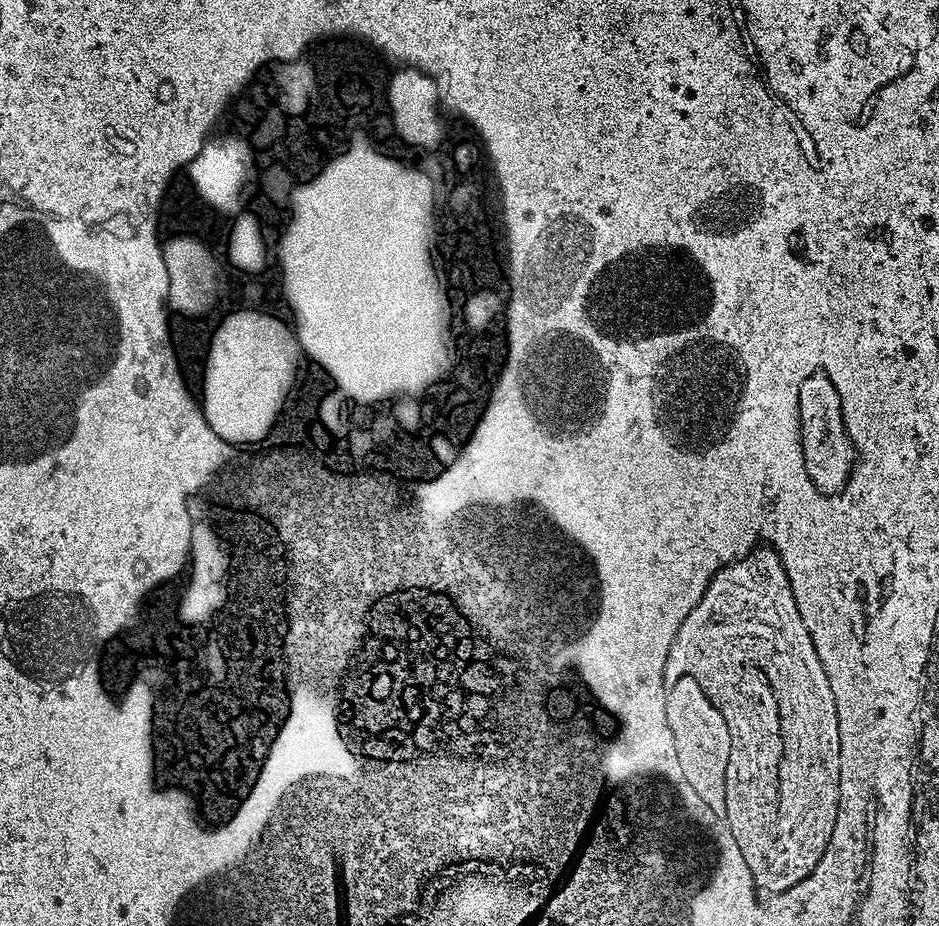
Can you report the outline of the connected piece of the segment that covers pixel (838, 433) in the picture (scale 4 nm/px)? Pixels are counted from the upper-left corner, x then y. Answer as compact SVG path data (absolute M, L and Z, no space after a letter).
M813 370L800 384L798 415L800 451L806 466L806 474L812 481L818 481L821 492L834 494L843 488L844 483L852 475L852 466L858 457L844 425L838 390L834 390L834 382L830 382L830 378L823 370Z

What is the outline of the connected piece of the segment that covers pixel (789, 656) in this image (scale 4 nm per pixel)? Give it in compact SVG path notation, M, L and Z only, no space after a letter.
M753 547L751 552L733 559L725 568L720 568L714 573L712 580L709 581L706 590L702 594L702 598L698 602L698 606L694 606L694 610L690 610L690 614L682 622L682 626L676 629L676 637L674 638L674 642L671 643L664 662L664 675L667 679L673 680L680 676L685 676L688 670L696 670L700 666L706 668L706 670L710 670L708 664L712 664L712 660L716 660L716 652L721 652L722 650L732 652L732 656L752 656L752 660L756 660L757 664L765 664L765 680L772 687L772 693L777 702L778 718L780 719L780 741L782 742L782 750L784 751L784 757L780 759L780 769L783 775L781 790L784 832L782 833L782 839L780 839L780 848L776 848L776 852L772 852L772 856L760 856L760 860L756 860L756 868L748 868L752 883L757 888L757 891L764 892L767 895L776 895L780 892L785 892L790 886L801 884L812 873L814 866L818 866L818 862L822 858L822 854L834 834L834 822L838 818L838 798L840 797L840 791L838 790L838 770L840 769L838 766L838 754L840 753L840 743L838 742L838 716L836 714L836 707L834 706L834 696L830 690L830 680L826 678L826 670L822 670L822 662L818 658L816 647L806 630L806 624L802 622L802 616L798 614L796 599L792 594L792 587L788 582L784 563L780 561L780 555L777 554L775 547Z

